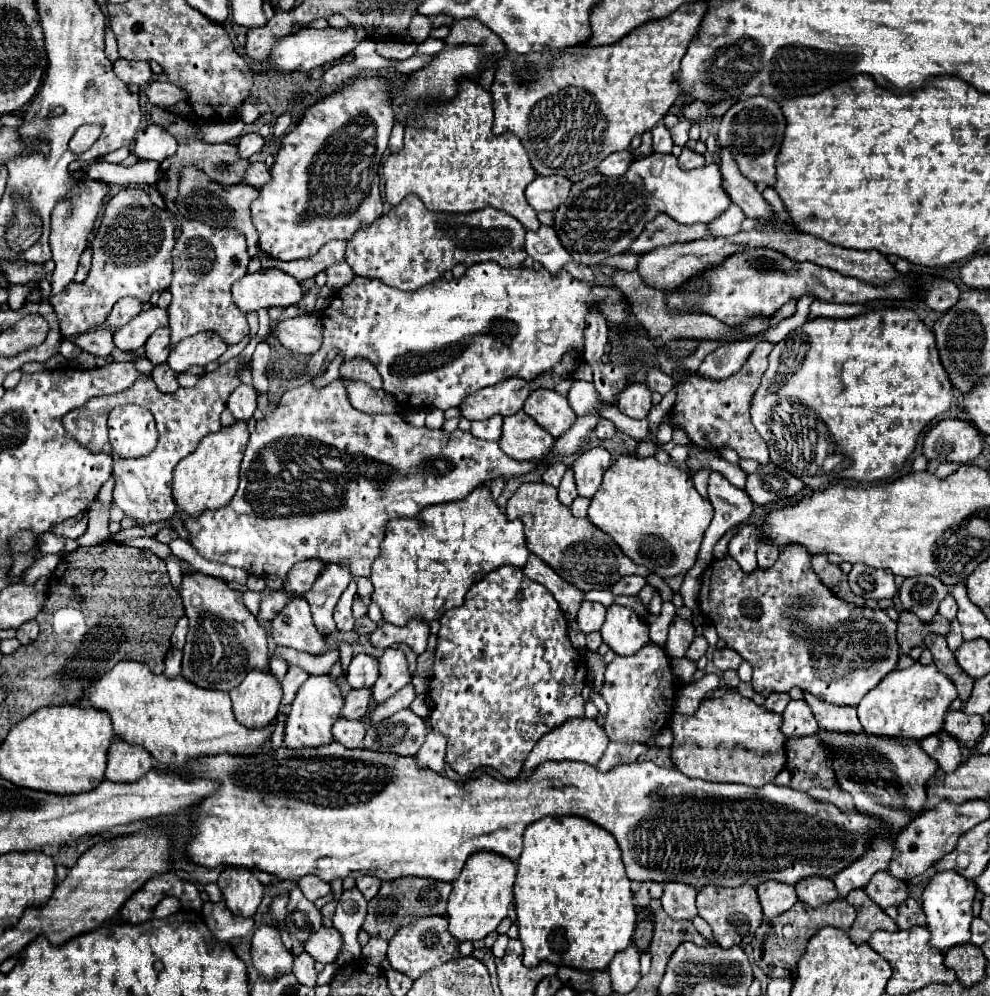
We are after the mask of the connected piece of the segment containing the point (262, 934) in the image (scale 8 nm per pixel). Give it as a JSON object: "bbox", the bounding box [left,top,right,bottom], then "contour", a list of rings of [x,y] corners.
{"bbox":[251,926,295,980],"contour":[[[261,926],[255,930],[251,954],[255,970],[267,980],[293,970],[295,956],[283,946],[279,930],[275,926]]]}

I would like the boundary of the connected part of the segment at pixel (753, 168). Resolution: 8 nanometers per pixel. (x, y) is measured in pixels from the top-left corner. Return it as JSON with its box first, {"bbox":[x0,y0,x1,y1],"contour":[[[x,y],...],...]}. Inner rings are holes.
{"bbox":[717,96,787,186],"contour":[[[755,96],[755,98],[735,102],[721,116],[717,138],[719,138],[719,144],[733,154],[733,158],[735,158],[735,162],[745,178],[749,178],[755,184],[765,182],[767,186],[775,186],[775,182],[777,182],[775,160],[777,160],[779,150],[781,150],[785,126],[787,126],[787,122],[785,122],[785,116],[781,112],[781,106],[777,102],[773,102],[771,98]],[[751,112],[761,112],[761,116],[757,116],[757,122],[753,122]]]}

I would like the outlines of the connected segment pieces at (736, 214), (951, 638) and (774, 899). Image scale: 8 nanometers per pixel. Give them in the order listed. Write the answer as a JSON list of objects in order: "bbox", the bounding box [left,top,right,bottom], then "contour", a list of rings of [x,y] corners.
[{"bbox":[709,204,745,236],"contour":[[[731,204],[729,210],[725,210],[725,214],[721,214],[721,218],[717,218],[715,222],[709,224],[709,230],[713,230],[713,236],[731,236],[741,230],[743,220],[745,220],[745,216],[743,216],[741,208],[737,204]]]},{"bbox":[947,620,963,652],"contour":[[[953,620],[953,622],[951,622],[951,632],[947,634],[947,646],[955,652],[955,650],[957,650],[957,646],[961,646],[961,644],[963,644],[961,626],[959,626],[959,622],[957,622],[957,620]]]},{"bbox":[757,880,799,918],"contour":[[[767,880],[757,886],[757,894],[763,906],[763,914],[767,918],[773,918],[775,914],[787,912],[799,898],[795,894],[795,888],[785,882],[777,880]]]}]

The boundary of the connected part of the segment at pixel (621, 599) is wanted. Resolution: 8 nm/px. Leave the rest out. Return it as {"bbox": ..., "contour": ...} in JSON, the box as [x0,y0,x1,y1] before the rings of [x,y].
{"bbox":[615,596,649,623],"contour":[[[617,596],[615,604],[631,607],[645,623],[648,623],[649,613],[637,596]]]}

